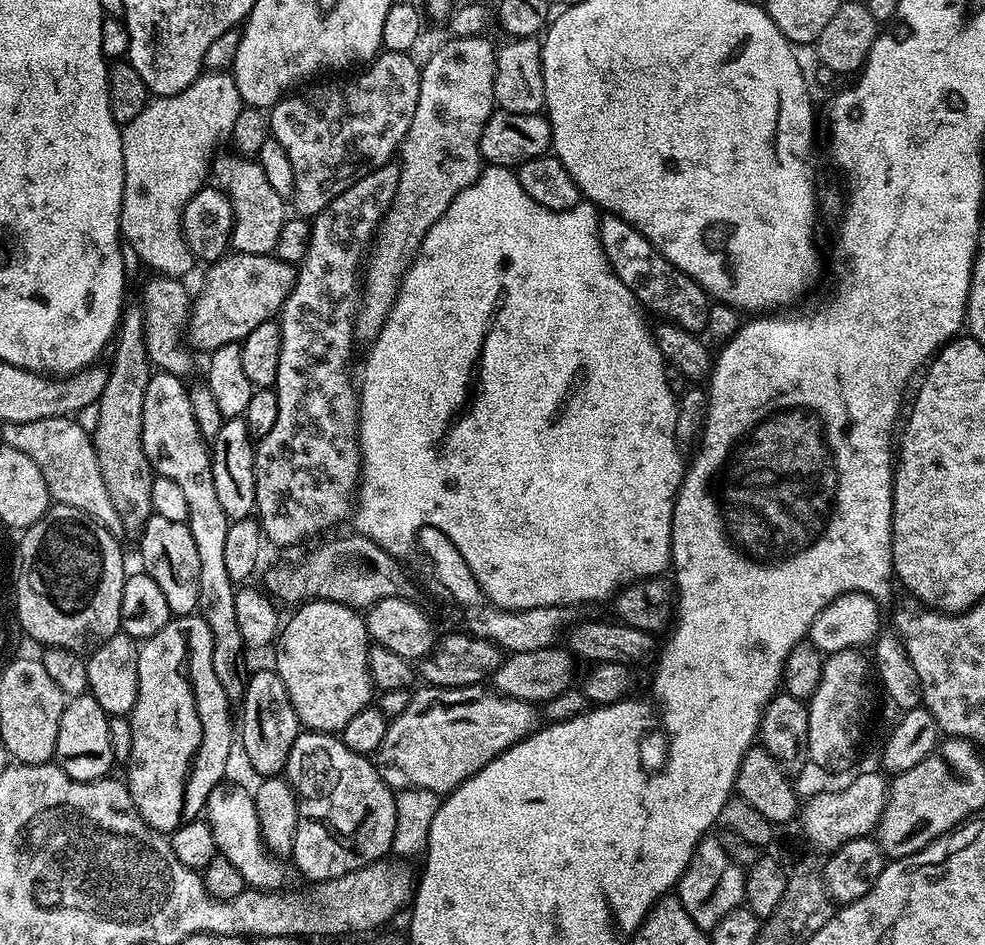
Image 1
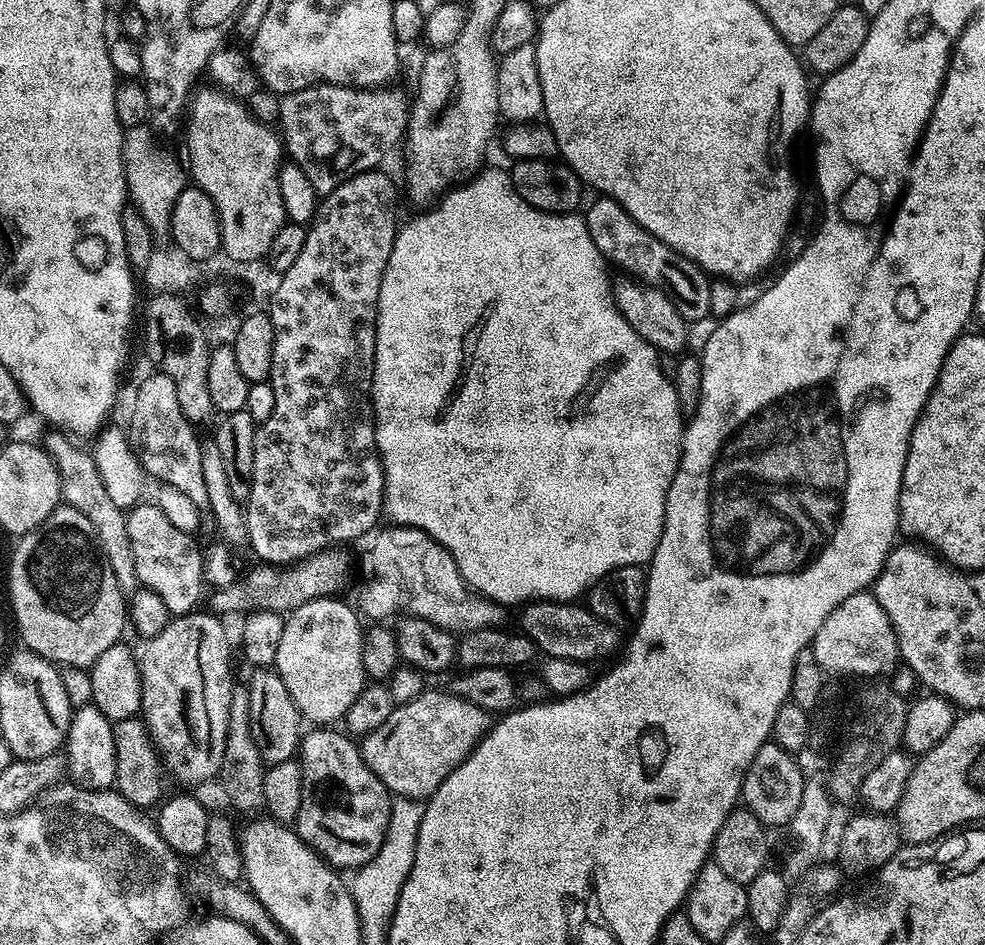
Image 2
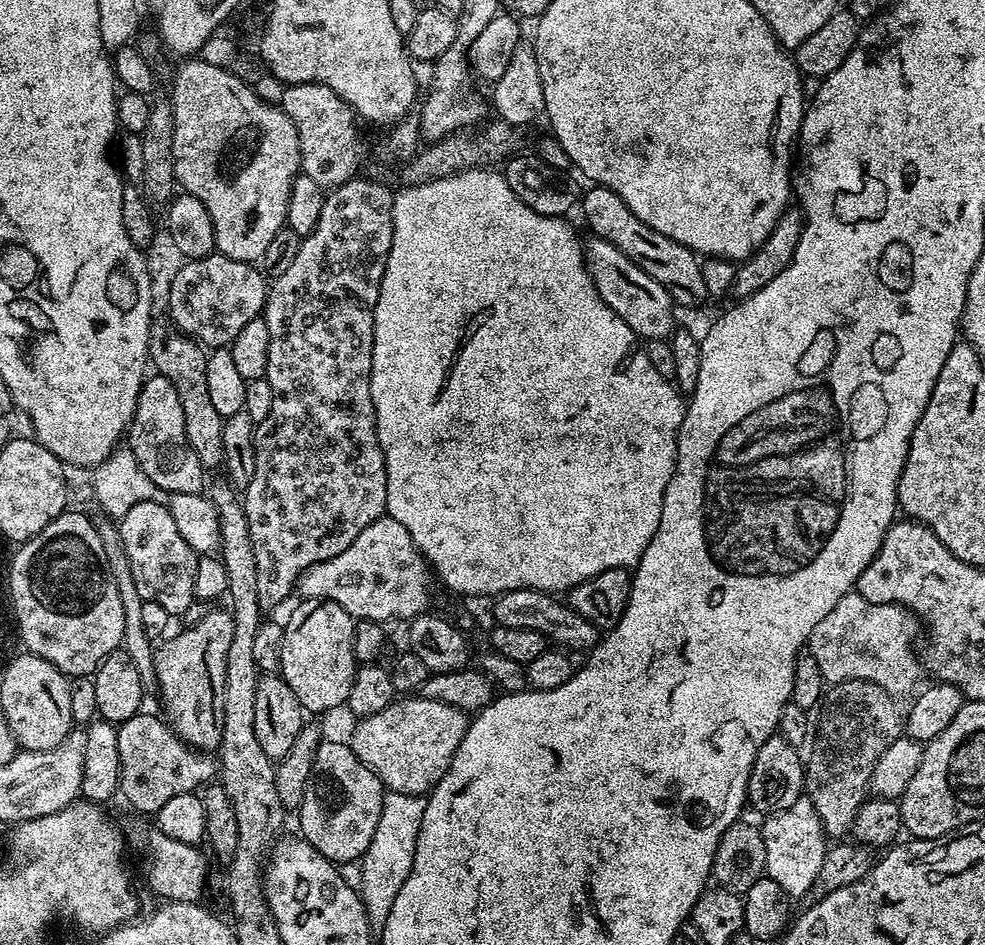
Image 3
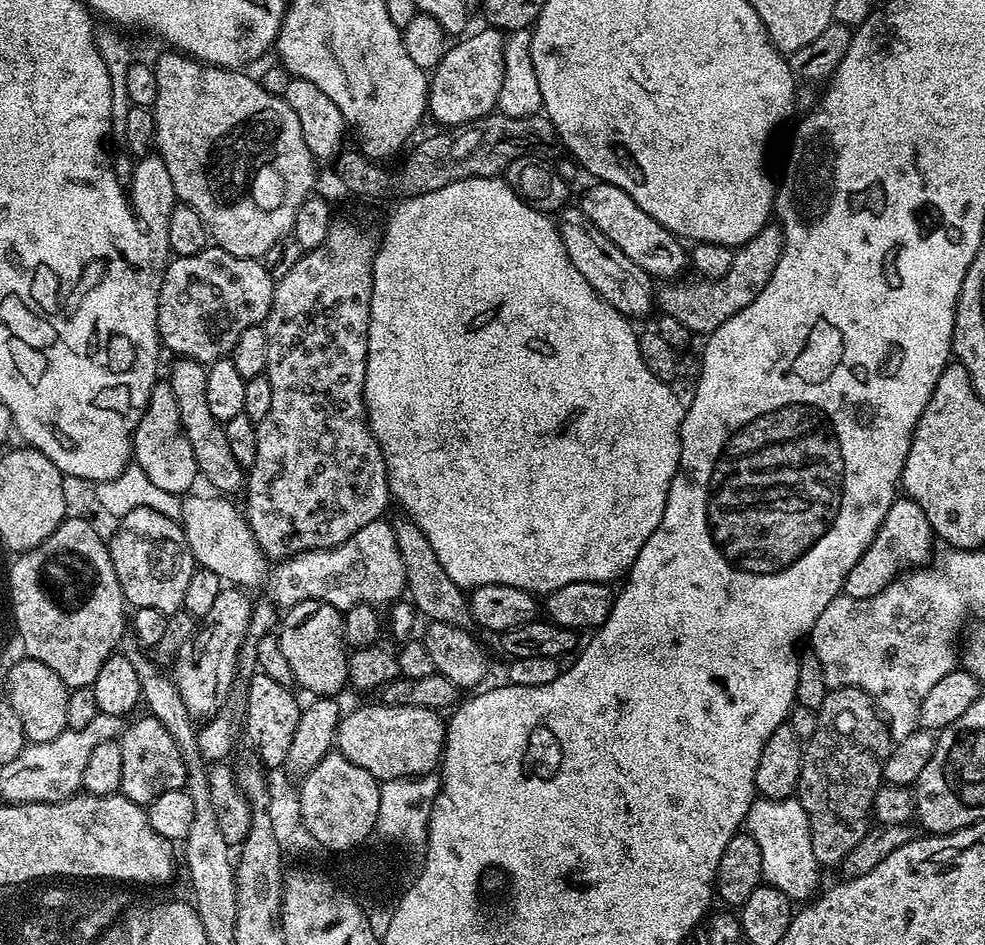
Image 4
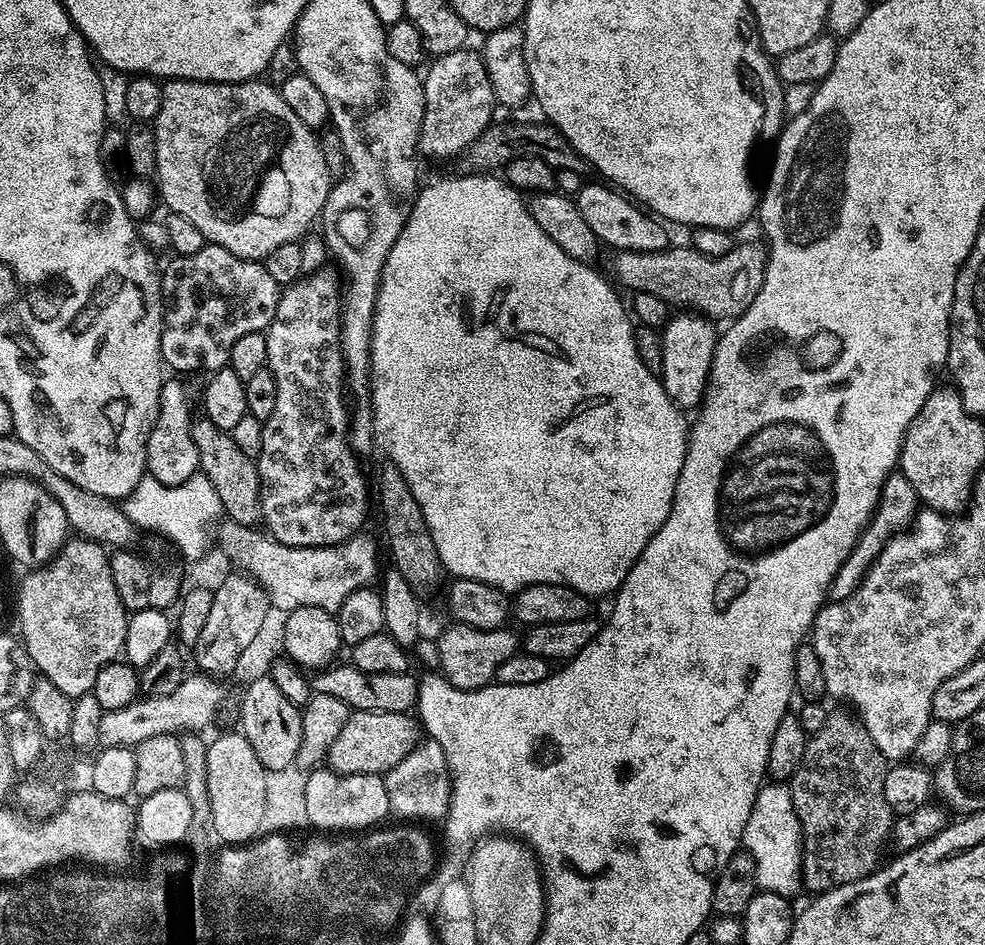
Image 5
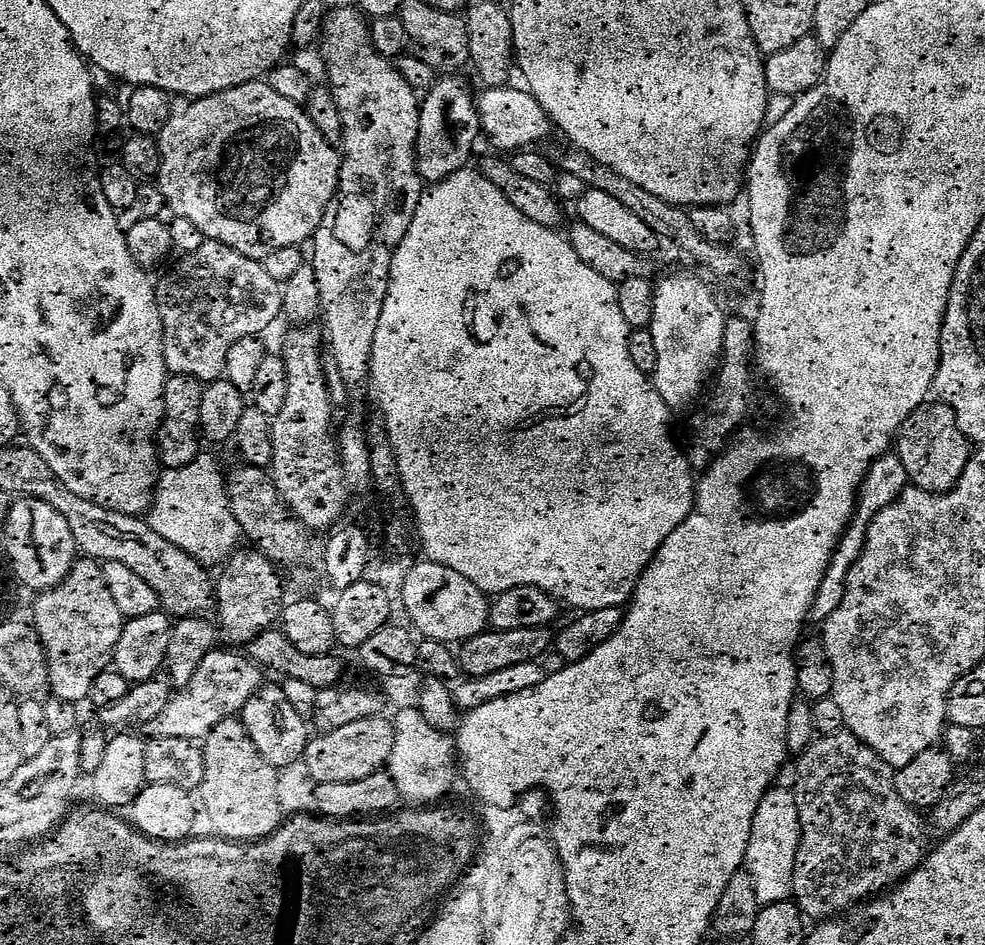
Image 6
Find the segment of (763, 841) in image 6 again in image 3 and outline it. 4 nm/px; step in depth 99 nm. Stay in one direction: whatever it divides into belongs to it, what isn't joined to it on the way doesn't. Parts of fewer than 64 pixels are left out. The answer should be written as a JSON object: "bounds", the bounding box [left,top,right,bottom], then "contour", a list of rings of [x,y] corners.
{"bounds":[759,798,826,898],"contour":[[[801,798],[794,801],[790,807],[782,812],[773,812],[763,817],[764,824],[759,825],[760,836],[764,839],[764,870],[765,873],[774,882],[778,882],[778,886],[782,886],[784,895],[789,898],[795,896],[804,896],[809,891],[813,891],[816,878],[822,870],[822,862],[824,861],[824,853],[826,851],[825,833],[822,831],[816,814],[812,810],[812,804],[807,798]]]}

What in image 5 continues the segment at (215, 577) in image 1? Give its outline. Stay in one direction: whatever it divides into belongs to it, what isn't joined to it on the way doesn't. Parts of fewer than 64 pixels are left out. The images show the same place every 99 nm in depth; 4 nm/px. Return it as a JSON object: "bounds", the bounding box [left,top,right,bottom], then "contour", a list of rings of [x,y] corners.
{"bounds":[146,379,200,487],"contour":[[[165,379],[160,391],[160,405],[156,421],[150,430],[150,438],[146,442],[147,475],[164,483],[166,487],[176,487],[200,472],[198,446],[194,446],[192,437],[194,413],[192,413],[191,406],[188,405],[188,392],[180,380],[183,379]]]}

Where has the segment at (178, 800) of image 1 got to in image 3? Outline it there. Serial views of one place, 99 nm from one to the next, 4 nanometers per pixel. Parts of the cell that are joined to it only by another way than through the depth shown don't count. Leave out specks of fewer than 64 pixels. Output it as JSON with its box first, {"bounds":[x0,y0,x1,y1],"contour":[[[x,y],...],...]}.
{"bounds":[155,611,232,750],"contour":[[[205,611],[203,617],[195,624],[182,627],[177,636],[169,635],[164,645],[155,649],[156,676],[158,695],[164,703],[163,715],[173,732],[184,742],[196,750],[216,750],[220,747],[222,734],[222,718],[224,717],[224,675],[228,661],[228,647],[232,641],[232,613]]]}

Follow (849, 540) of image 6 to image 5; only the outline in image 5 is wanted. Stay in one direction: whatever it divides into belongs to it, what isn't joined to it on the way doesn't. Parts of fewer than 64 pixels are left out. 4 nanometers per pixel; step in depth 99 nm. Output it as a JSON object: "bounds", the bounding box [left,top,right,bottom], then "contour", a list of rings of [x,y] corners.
{"bounds":[830,470,922,601],"contour":[[[897,470],[888,475],[880,491],[880,503],[876,505],[876,511],[872,513],[868,527],[861,532],[859,539],[856,540],[856,545],[852,547],[852,552],[846,558],[846,562],[842,564],[838,574],[832,580],[830,596],[833,601],[850,598],[852,591],[864,581],[864,575],[867,574],[876,555],[884,549],[884,545],[888,543],[893,534],[903,533],[911,525],[921,504],[922,501],[916,495],[914,486],[910,486],[910,482],[904,477],[903,472]]]}

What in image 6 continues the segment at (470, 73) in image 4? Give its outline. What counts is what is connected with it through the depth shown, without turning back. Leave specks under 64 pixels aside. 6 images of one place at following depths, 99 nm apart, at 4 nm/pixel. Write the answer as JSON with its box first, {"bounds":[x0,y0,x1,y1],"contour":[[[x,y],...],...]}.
{"bounds":[416,74,481,185],"contour":[[[456,74],[433,79],[420,100],[420,117],[416,135],[416,173],[421,181],[434,185],[469,163],[468,155],[481,135],[480,115],[473,89],[468,89]]]}

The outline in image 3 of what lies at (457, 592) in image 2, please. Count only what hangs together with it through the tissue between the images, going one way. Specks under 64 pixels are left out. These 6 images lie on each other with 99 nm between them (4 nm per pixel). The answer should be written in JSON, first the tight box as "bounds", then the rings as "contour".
{"bounds":[300,515,428,622],"contour":[[[382,515],[370,522],[357,533],[356,537],[348,543],[336,556],[329,560],[317,560],[309,563],[300,580],[300,588],[308,598],[323,598],[333,600],[338,606],[342,606],[356,620],[375,620],[377,622],[389,622],[388,620],[411,621],[413,618],[427,613],[428,608],[428,580],[420,576],[420,564],[416,543],[410,538],[406,526],[398,522],[393,516]]]}

